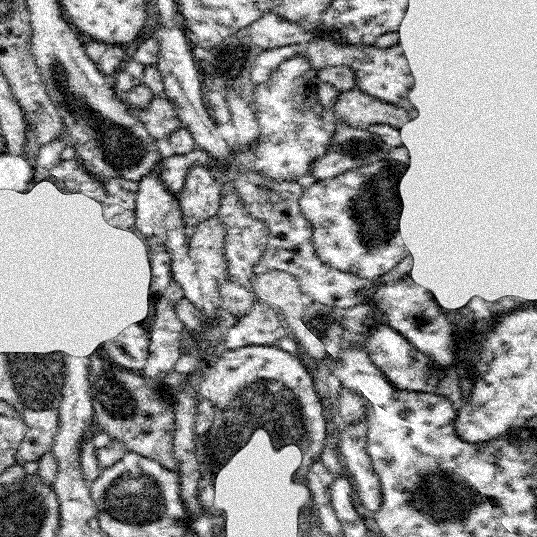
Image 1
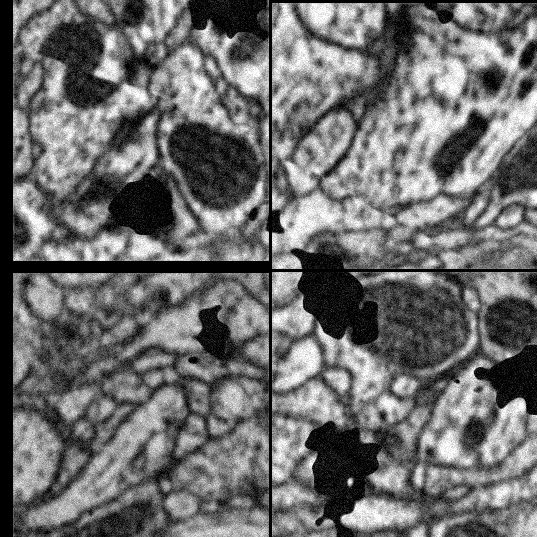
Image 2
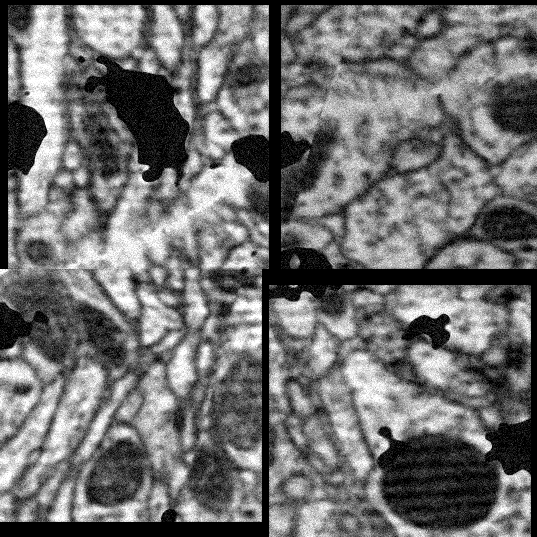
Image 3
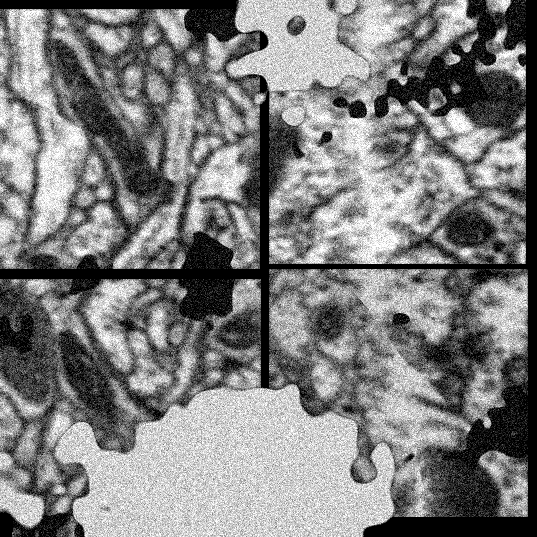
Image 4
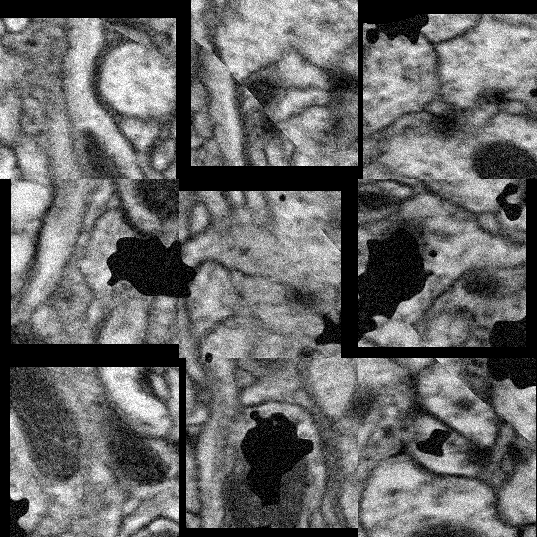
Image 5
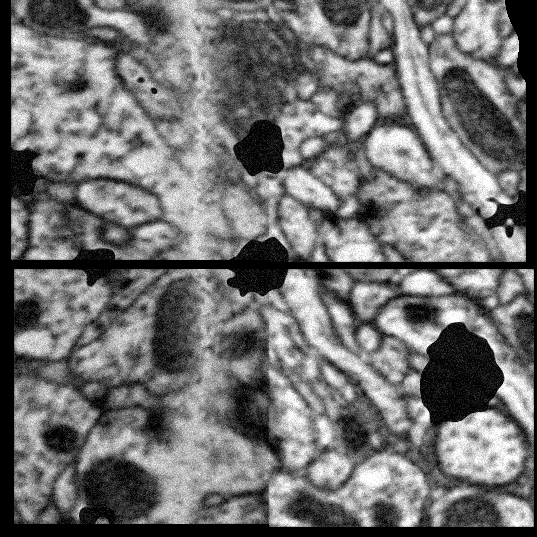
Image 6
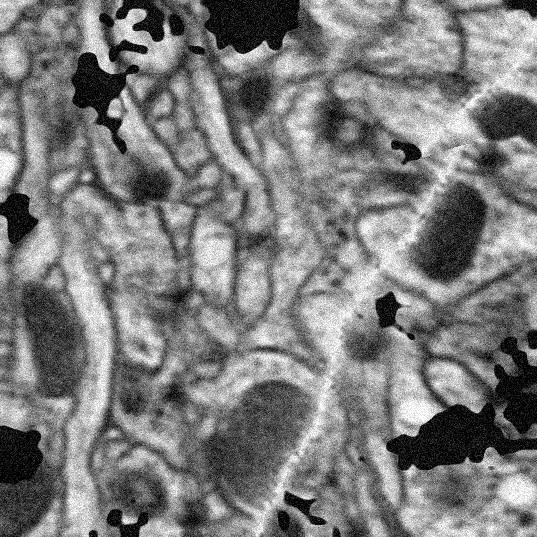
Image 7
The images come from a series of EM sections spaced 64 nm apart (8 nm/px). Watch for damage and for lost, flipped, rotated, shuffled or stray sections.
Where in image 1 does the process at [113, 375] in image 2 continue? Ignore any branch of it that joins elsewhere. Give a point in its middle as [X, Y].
[161, 119]

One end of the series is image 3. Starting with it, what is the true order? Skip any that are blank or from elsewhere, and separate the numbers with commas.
3, 4, 5, 1, 7, 6, 2

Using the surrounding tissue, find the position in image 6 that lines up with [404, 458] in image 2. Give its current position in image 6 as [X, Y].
[370, 72]

